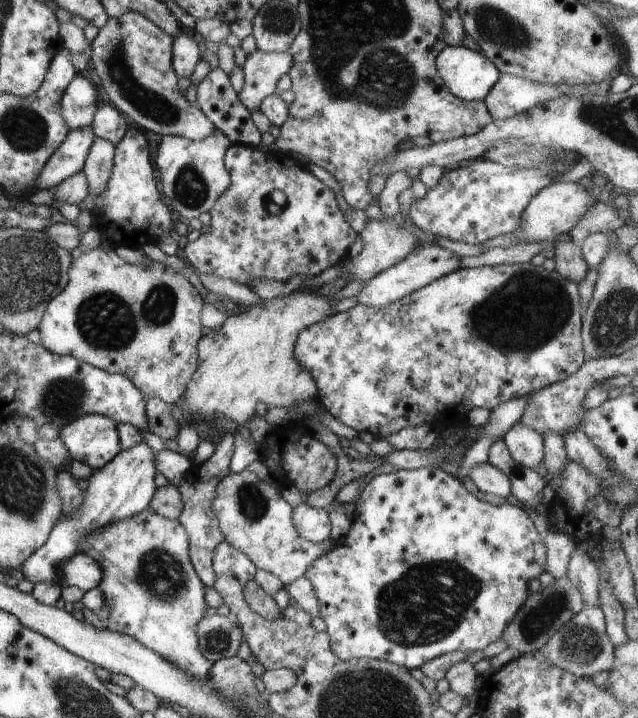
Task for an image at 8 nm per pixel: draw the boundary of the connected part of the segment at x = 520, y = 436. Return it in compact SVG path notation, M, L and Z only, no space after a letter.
M518 422L502 437L510 457L523 468L537 471L543 464L545 445L543 436Z

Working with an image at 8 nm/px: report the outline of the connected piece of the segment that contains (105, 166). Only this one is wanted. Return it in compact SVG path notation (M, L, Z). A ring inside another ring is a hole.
M96 137L82 171L92 195L102 195L106 191L106 184L114 169L114 158L115 144L107 139Z

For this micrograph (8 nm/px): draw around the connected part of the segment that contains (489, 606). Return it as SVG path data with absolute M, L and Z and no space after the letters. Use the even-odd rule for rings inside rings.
M421 467L411 470L382 471L366 484L364 491L360 493L354 504L356 505L356 518L348 534L325 556L317 559L312 567L306 570L305 575L314 586L316 597L319 599L320 617L326 623L327 634L331 638L331 650L342 661L355 657L375 659L387 661L411 671L414 668L421 668L424 664L444 654L482 651L502 637L504 630L511 624L514 616L520 611L521 605L529 596L529 581L537 579L544 571L547 549L537 530L537 520L532 514L526 512L520 505L506 503L502 506L494 506L488 502L481 502L467 491L460 478L453 477L440 468Z

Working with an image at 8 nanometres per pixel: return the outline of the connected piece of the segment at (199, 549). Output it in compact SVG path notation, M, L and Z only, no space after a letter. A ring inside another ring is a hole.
M228 434L222 437L222 440L214 445L215 452L210 456L210 459L206 460L206 463L202 465L194 464L186 472L180 485L177 486L183 499L183 510L177 520L184 528L189 539L189 558L192 567L202 582L202 585L208 588L213 588L216 583L216 576L213 572L212 565L215 549L222 542L225 542L224 534L220 531L218 520L212 511L212 502L216 499L215 489L219 481L231 472L229 467L233 454L234 434Z

